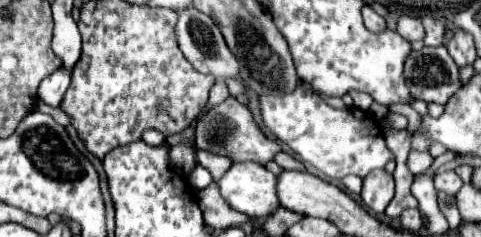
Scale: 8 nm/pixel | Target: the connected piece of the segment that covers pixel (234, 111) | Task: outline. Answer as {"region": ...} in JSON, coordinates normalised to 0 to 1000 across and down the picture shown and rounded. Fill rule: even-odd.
{"region":[[[474,409],[466,435],[441,451],[428,485],[420,485],[403,553],[407,553],[407,629],[432,629],[441,646],[470,654],[478,679],[528,679],[553,696],[582,637],[582,612],[549,578],[549,561],[528,519],[516,451],[495,435],[491,409]]]}

